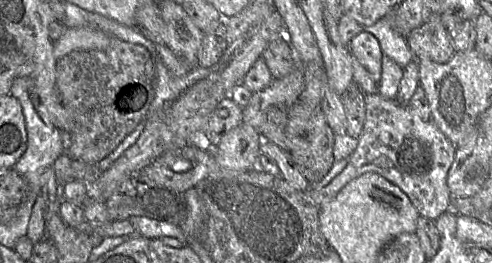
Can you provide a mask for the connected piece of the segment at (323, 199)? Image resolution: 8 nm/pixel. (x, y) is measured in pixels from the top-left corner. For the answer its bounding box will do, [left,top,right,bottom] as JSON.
[304,93,456,220]

